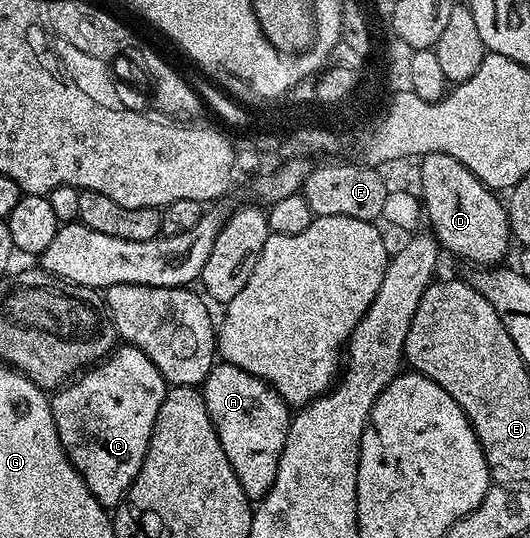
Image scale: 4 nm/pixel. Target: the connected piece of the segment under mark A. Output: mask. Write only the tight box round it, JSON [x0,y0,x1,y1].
[200,361,291,501]

